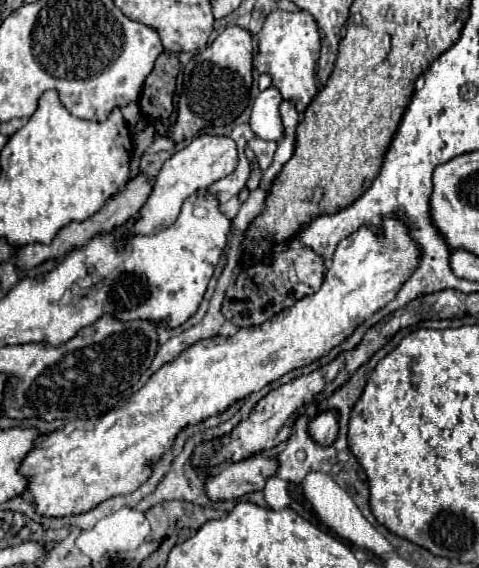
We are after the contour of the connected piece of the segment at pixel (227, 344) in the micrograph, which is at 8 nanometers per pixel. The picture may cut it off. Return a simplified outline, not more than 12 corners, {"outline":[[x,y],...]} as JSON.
{"outline":[[405,222],[339,242],[315,294],[193,344],[107,414],[41,436],[35,512],[149,478],[183,426],[327,356],[395,298]]}

